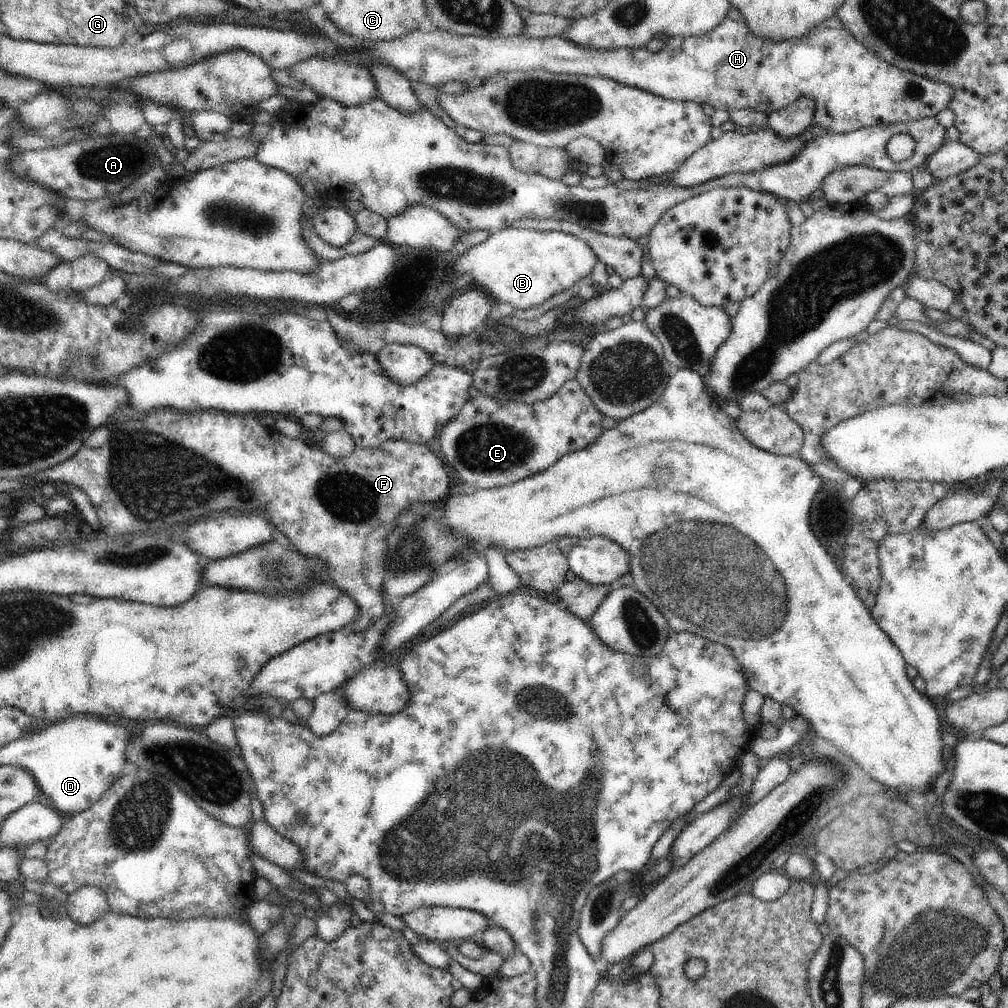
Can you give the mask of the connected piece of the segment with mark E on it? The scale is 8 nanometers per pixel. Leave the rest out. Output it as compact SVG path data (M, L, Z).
M576 379L565 382L556 394L534 404L513 400L501 403L488 393L478 392L441 428L441 450L444 458L456 470L460 485L468 484L475 489L507 487L544 472L568 452L576 452L590 446L602 432L602 418L602 412Z

